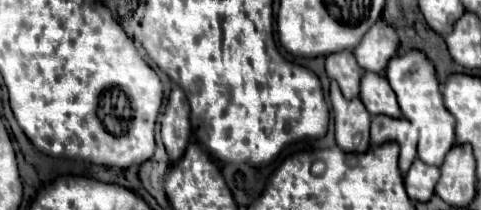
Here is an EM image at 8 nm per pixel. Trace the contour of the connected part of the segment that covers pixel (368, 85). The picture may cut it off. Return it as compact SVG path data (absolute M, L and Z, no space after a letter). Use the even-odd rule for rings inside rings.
M365 72L361 78L361 94L359 96L371 114L385 114L391 118L401 116L395 92L383 74Z

